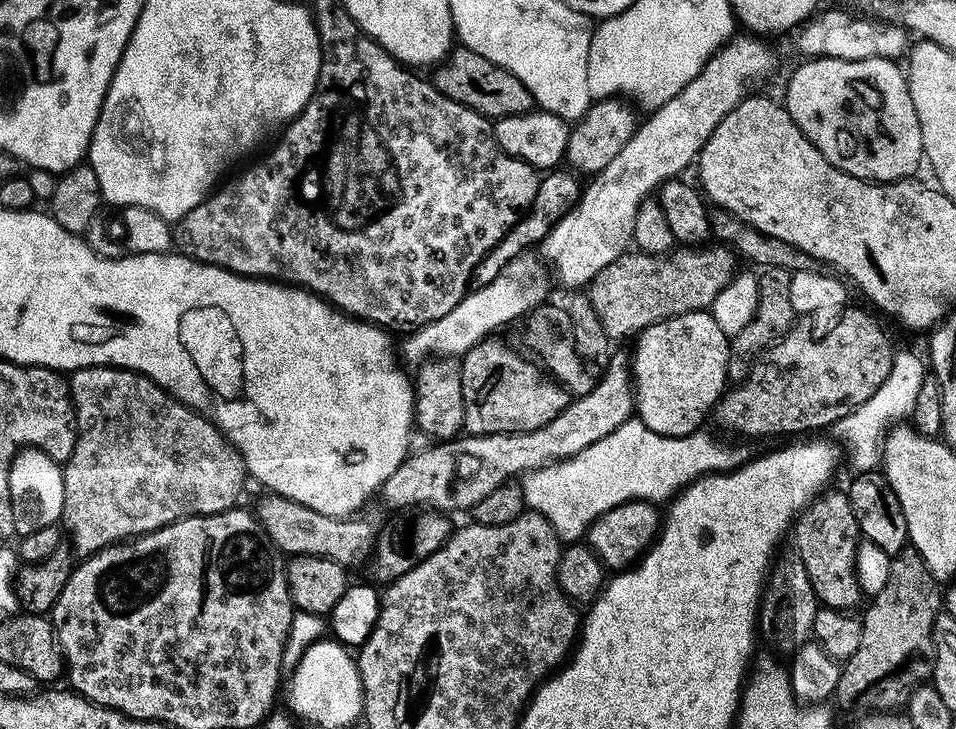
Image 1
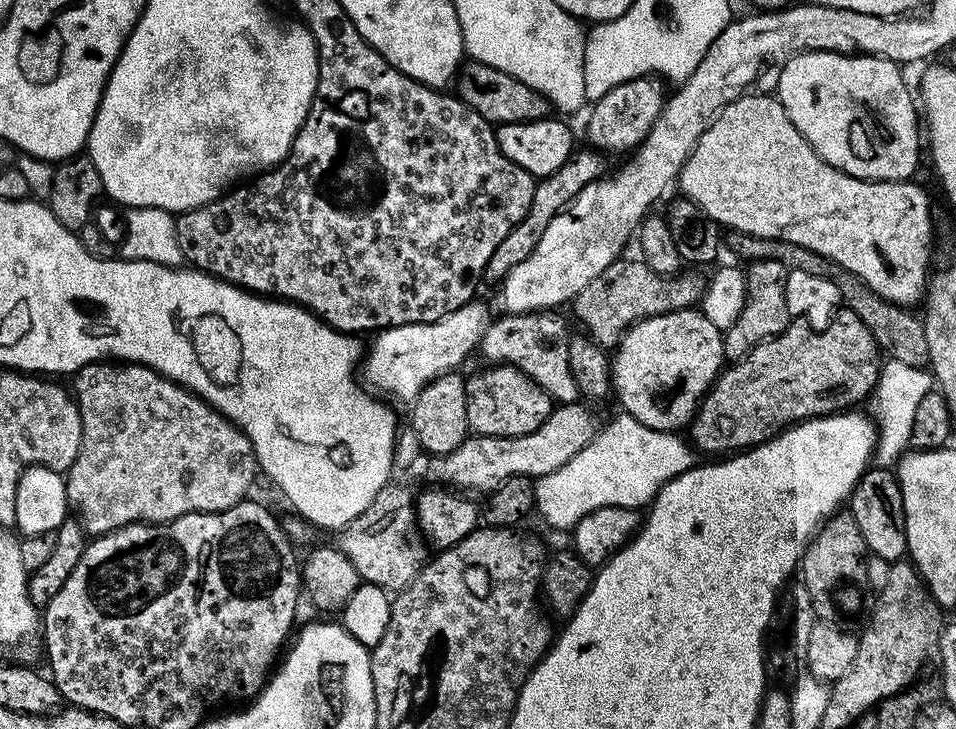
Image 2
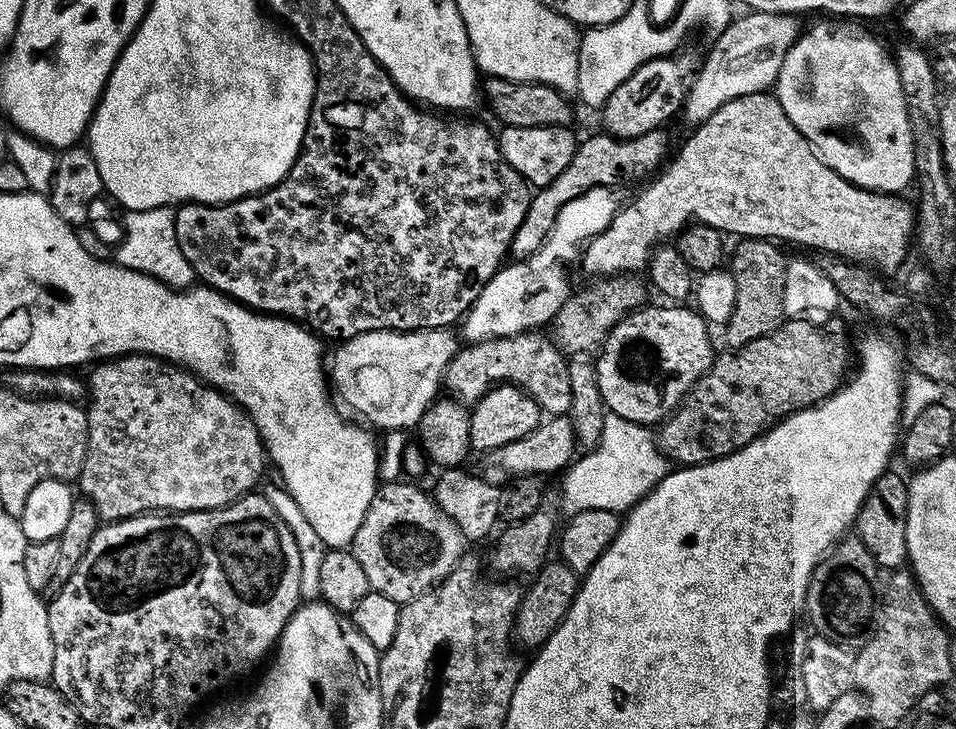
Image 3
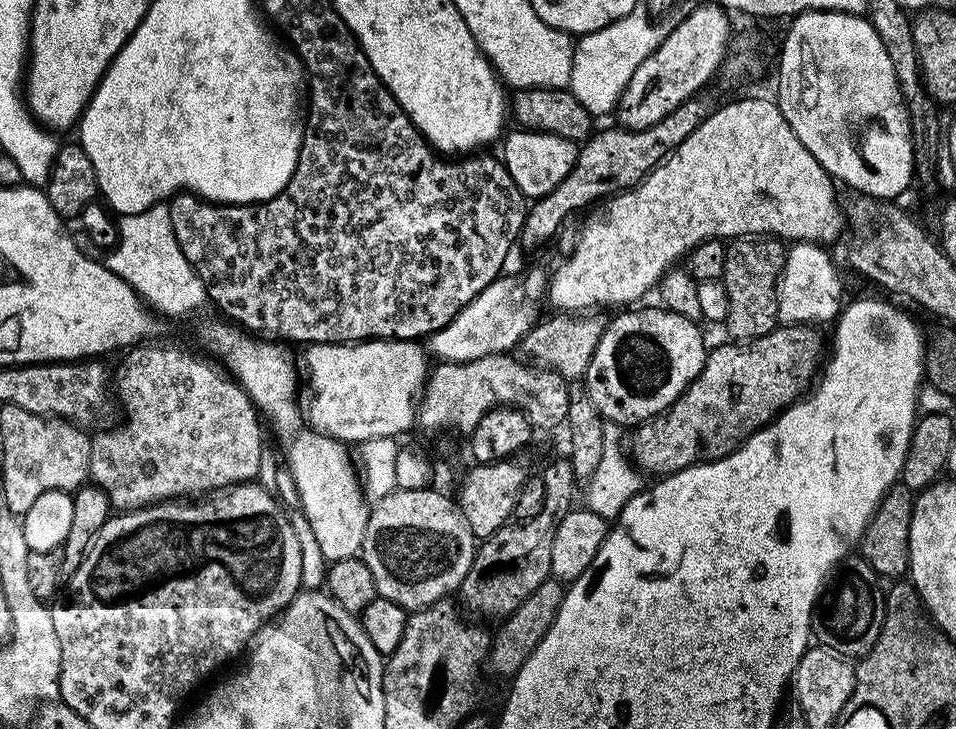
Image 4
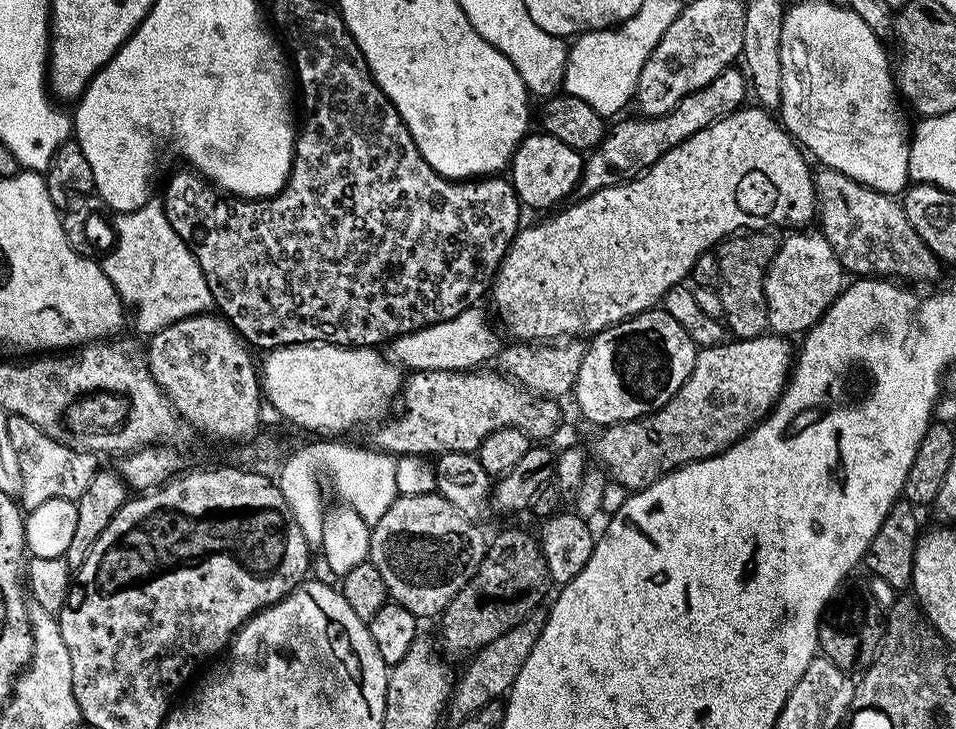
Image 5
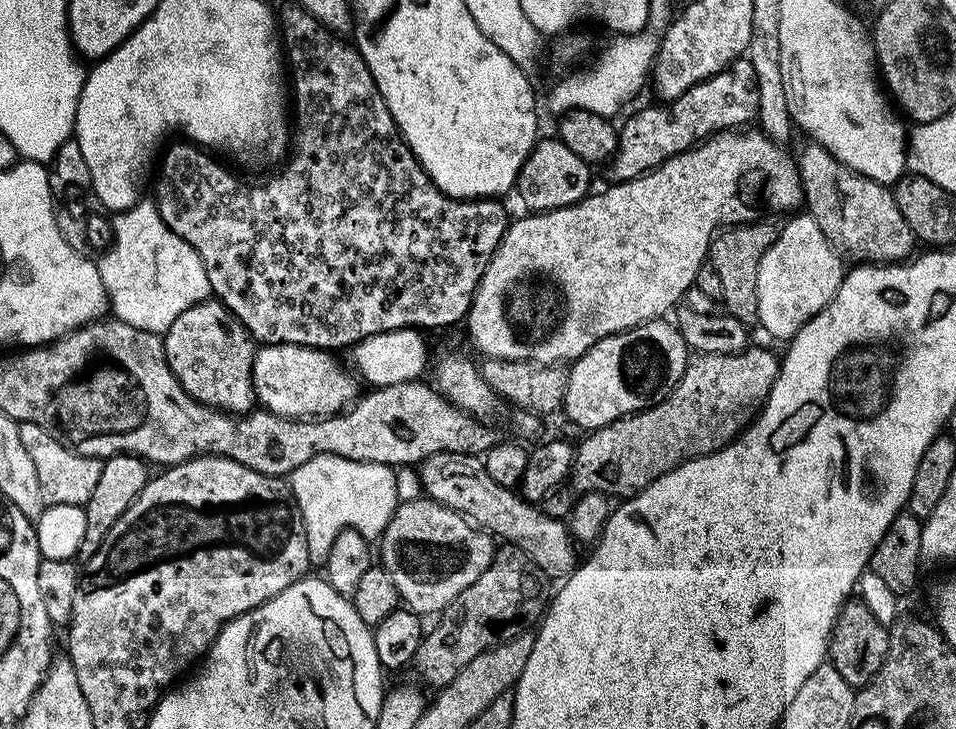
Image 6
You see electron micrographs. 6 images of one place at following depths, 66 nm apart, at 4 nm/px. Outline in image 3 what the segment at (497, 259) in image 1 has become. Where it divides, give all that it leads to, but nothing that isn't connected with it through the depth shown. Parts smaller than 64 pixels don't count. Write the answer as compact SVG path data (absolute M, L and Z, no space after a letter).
M664 128L650 130L650 134L638 134L633 140L620 140L616 136L599 134L588 136L579 141L574 158L570 158L570 166L554 178L544 188L532 192L532 201L528 203L526 218L512 239L510 256L513 261L528 260L548 240L554 222L558 218L558 210L566 206L566 202L574 202L586 190L595 188L615 189L616 184L628 184L631 180L642 180L654 171L668 152L668 136Z

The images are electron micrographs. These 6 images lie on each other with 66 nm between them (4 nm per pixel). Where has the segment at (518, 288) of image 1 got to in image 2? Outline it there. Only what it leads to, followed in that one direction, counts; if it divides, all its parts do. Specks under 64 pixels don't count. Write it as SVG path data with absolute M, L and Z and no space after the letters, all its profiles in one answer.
M473 302L438 318L438 322L433 324L407 324L385 328L375 337L377 340L373 342L372 349L369 352L367 349L363 357L363 383L377 393L385 392L386 395L401 400L404 406L411 405L426 385L442 374L459 369L459 364L471 352L477 351L489 323L487 306Z

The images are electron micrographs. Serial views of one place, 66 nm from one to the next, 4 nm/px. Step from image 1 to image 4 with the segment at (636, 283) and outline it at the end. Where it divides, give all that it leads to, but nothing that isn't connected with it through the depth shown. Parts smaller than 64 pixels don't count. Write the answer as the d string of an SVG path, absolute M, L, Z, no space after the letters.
M552 314L549 320L541 319L532 325L532 328L520 339L518 352L521 357L527 358L533 365L542 368L551 368L553 372L563 376L569 382L577 381L588 371L588 363L598 346L604 333L605 317L600 314Z

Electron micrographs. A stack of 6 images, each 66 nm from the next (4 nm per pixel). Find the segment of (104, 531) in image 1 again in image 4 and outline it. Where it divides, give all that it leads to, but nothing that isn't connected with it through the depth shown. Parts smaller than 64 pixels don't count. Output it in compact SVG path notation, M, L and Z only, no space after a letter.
M141 342L123 353L124 361L120 369L114 372L114 396L120 399L122 407L128 411L128 417L124 424L112 428L109 432L98 435L92 441L90 450L90 470L88 471L91 483L97 484L106 494L113 509L132 512L135 508L148 508L151 504L163 504L165 502L176 502L181 498L204 498L209 494L215 494L221 490L236 487L238 484L247 484L255 481L259 474L259 463L261 461L262 448L266 443L266 437L260 433L262 417L253 406L252 400L246 394L243 386L235 380L215 359L207 355L199 356L180 344L148 344L152 342Z

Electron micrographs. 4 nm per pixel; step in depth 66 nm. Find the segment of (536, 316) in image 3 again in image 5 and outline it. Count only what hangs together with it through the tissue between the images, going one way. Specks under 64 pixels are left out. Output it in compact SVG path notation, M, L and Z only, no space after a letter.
M473 306L446 322L438 322L425 328L419 328L417 332L407 332L404 336L397 336L390 344L391 359L405 369L408 367L408 370L418 372L426 370L463 372L487 365L484 363L488 359L489 363L499 353L502 341L496 337L491 322L478 309L479 307Z

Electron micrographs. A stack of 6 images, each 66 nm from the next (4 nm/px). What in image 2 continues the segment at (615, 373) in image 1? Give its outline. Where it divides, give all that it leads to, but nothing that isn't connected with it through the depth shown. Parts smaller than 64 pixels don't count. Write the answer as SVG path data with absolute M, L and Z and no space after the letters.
M584 402L560 404L553 407L552 413L530 434L521 436L478 436L469 435L468 439L445 456L437 456L431 461L432 476L437 485L447 486L452 490L463 490L468 494L484 492L491 494L499 488L506 478L511 476L531 476L539 478L566 466L578 450L592 441L598 431L596 416Z

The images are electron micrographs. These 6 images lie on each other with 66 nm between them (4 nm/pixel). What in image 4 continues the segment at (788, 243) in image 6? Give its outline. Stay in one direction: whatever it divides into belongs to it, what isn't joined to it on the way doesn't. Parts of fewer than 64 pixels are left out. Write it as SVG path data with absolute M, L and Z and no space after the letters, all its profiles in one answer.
M796 242L787 249L784 269L776 286L778 320L781 325L815 325L815 320L835 321L842 311L840 272L828 257L827 247L811 242Z

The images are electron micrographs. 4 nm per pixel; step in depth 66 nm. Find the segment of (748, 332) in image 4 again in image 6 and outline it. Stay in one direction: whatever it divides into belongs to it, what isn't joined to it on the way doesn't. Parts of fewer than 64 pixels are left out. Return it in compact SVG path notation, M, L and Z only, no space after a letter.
M753 222L721 230L712 237L712 245L708 247L707 263L718 274L722 282L722 307L729 316L738 318L745 326L757 323L758 314L758 266L770 250L770 246L778 238L780 228L777 225Z

